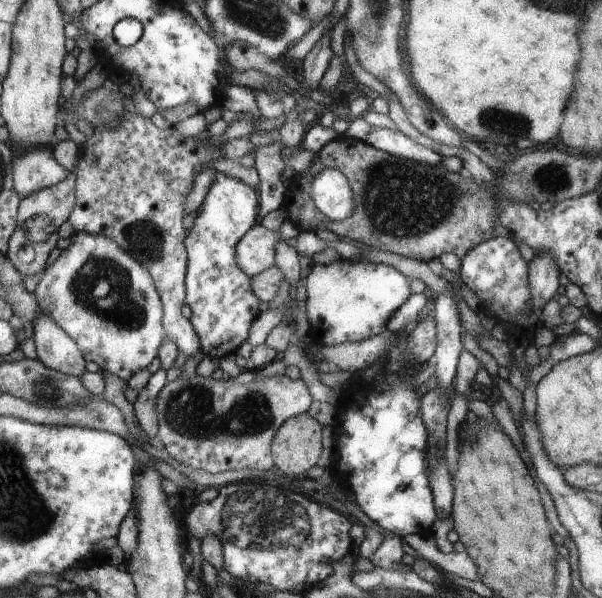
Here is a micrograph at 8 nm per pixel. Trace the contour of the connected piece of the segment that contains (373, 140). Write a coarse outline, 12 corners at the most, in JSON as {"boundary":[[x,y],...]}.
{"boundary":[[375,127],[366,142],[424,165],[444,161],[399,130]]}

